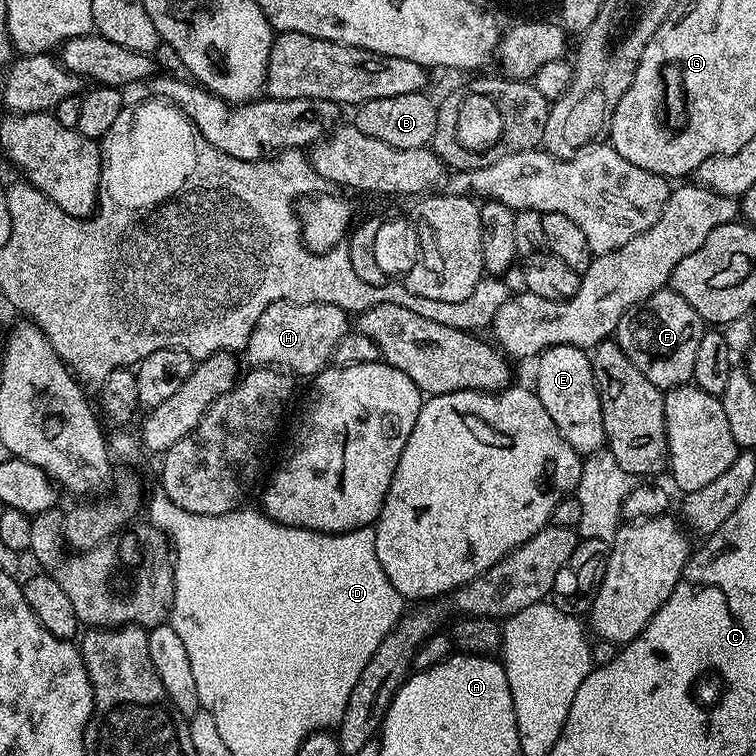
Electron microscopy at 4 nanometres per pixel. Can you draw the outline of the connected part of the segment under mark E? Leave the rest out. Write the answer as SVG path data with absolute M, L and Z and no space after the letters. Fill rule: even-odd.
M550 346L545 352L535 357L536 364L536 385L534 391L542 406L546 406L546 414L554 418L554 426L574 446L574 450L581 454L591 454L601 451L605 447L604 427L602 426L602 406L598 398L598 386L594 382L592 373L592 357L585 349L578 346Z

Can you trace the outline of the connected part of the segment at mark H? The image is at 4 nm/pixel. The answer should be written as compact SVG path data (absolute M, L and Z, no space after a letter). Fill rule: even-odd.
M276 301L263 311L249 336L246 347L249 365L275 366L287 370L293 377L314 378L329 367L334 346L350 330L349 313L333 304L296 305Z

